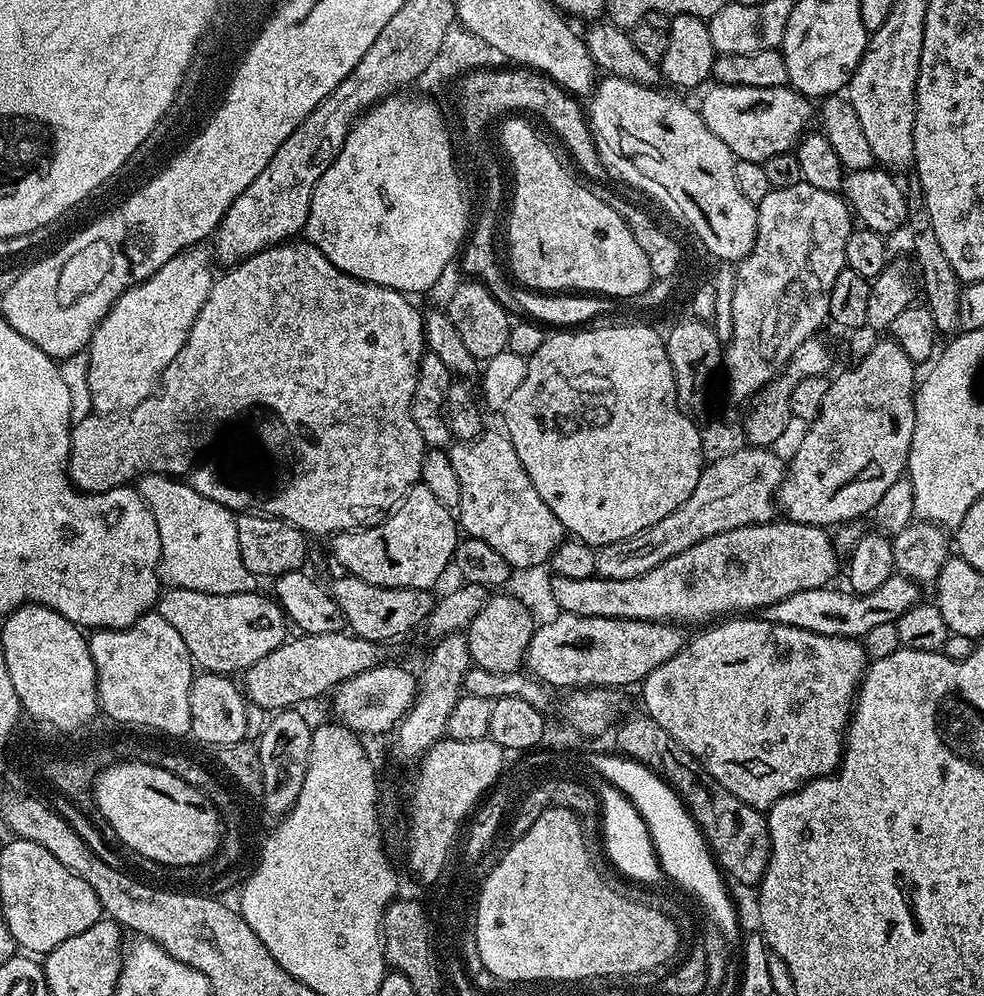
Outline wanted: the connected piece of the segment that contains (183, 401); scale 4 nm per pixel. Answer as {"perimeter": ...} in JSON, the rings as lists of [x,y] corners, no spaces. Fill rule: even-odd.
{"perimeter":[[[285,242],[271,248],[265,248],[262,252],[255,252],[254,255],[247,256],[239,264],[229,267],[225,271],[228,272],[225,276],[217,275],[213,279],[210,294],[206,298],[202,310],[198,310],[198,318],[194,318],[194,326],[190,326],[190,334],[186,338],[182,350],[178,350],[174,362],[170,362],[170,366],[166,366],[166,370],[160,376],[160,383],[156,385],[151,396],[146,397],[142,402],[138,402],[138,406],[134,406],[129,412],[123,414],[113,416],[108,414],[93,414],[87,416],[85,420],[75,421],[74,427],[72,428],[70,454],[68,455],[68,476],[81,492],[105,492],[111,488],[128,486],[133,483],[132,479],[135,476],[140,476],[143,472],[146,472],[145,474],[175,477],[177,480],[184,481],[185,484],[188,484],[196,490],[198,494],[212,499],[214,502],[231,509],[236,514],[244,514],[251,510],[256,514],[274,516],[278,520],[285,520],[287,524],[293,524],[295,528],[300,529],[305,534],[311,534],[313,532],[314,535],[325,536],[325,538],[331,537],[337,532],[346,532],[355,529],[357,527],[356,515],[359,512],[380,512],[379,514],[384,514],[389,510],[395,509],[400,501],[407,496],[408,489],[421,479],[420,471],[424,468],[424,452],[426,453],[424,439],[418,430],[418,426],[414,426],[414,418],[412,417],[412,399],[414,398],[414,386],[416,385],[416,371],[420,368],[420,357],[426,351],[424,317],[422,312],[408,301],[411,299],[405,293],[354,278],[350,274],[338,270],[328,261],[326,254],[322,254],[322,250],[318,250],[312,243],[296,243],[300,242]]]}

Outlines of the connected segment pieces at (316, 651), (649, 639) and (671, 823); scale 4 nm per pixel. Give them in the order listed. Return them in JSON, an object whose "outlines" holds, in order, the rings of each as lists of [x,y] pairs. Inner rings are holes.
{"outlines":[[[[347,631],[342,632],[317,632],[315,634],[300,634],[300,637],[285,640],[278,650],[270,650],[266,658],[258,658],[254,666],[245,668],[242,673],[242,691],[255,707],[263,708],[265,713],[275,714],[281,710],[292,710],[297,706],[304,706],[307,700],[316,700],[320,695],[331,693],[339,688],[342,682],[362,674],[366,670],[376,667],[381,663],[381,645],[375,640],[367,640],[361,636],[353,636]]],[[[569,612],[556,614],[553,620],[541,623],[530,638],[526,657],[526,668],[542,684],[559,690],[577,688],[615,688],[624,690],[627,684],[639,685],[662,662],[670,662],[674,654],[684,649],[685,630],[679,623],[662,620],[619,620],[618,618],[598,618],[597,616],[575,616]]],[[[623,755],[596,756],[592,764],[605,776],[607,783],[613,788],[619,788],[632,805],[640,811],[642,818],[648,823],[652,841],[656,847],[656,857],[660,860],[663,875],[673,880],[673,885],[679,886],[691,893],[702,907],[708,911],[712,924],[725,936],[732,940],[739,937],[740,924],[736,921],[736,908],[724,889],[725,877],[718,867],[705,839],[700,832],[700,827],[692,819],[692,813],[684,806],[684,801],[676,795],[671,786],[665,784],[651,768],[629,760]]]]}

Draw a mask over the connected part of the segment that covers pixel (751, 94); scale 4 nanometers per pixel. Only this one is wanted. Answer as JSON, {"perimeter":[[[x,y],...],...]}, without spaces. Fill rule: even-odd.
{"perimeter":[[[716,84],[704,96],[704,101],[698,104],[698,111],[706,126],[732,151],[737,160],[749,160],[763,164],[765,160],[775,155],[791,153],[800,143],[800,137],[809,127],[808,119],[813,119],[814,108],[811,108],[809,97],[800,95],[795,88],[751,88],[750,86],[730,86]]]}

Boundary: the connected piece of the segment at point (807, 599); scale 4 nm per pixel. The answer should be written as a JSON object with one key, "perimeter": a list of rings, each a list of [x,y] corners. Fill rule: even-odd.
{"perimeter":[[[893,574],[890,578],[886,578],[886,582],[882,582],[882,586],[878,586],[878,590],[870,590],[869,592],[861,592],[859,594],[851,590],[839,592],[836,586],[825,586],[823,588],[815,588],[814,590],[798,590],[778,602],[769,604],[767,608],[763,609],[762,616],[763,619],[775,624],[798,626],[802,630],[810,630],[811,632],[826,634],[827,636],[862,638],[866,634],[866,630],[878,626],[878,622],[895,622],[903,612],[910,610],[912,605],[917,603],[918,600],[916,588],[917,585],[909,580],[908,577]]]}

